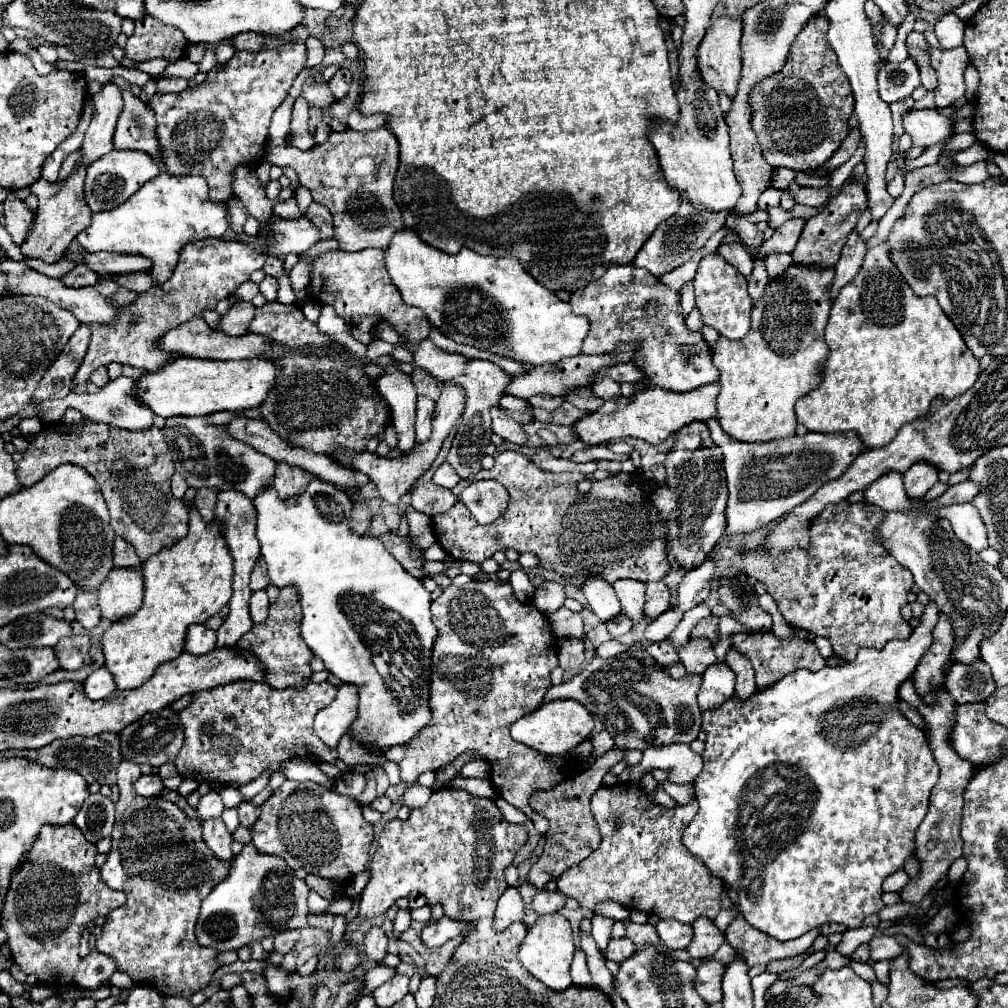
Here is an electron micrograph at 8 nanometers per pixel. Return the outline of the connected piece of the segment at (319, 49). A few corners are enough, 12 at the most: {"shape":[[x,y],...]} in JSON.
{"shape":[[316,38],[306,40],[308,68],[322,62],[326,48]]}

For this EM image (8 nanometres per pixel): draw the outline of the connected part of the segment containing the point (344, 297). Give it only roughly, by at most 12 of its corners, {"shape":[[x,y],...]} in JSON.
{"shape":[[382,250],[324,252],[308,296],[350,326],[388,322],[418,346],[430,322],[392,286]]}

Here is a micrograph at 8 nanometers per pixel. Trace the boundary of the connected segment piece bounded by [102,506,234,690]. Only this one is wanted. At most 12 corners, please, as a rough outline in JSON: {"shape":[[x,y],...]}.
{"shape":[[220,520],[142,564],[142,608],[102,636],[120,690],[142,686],[232,596]]}

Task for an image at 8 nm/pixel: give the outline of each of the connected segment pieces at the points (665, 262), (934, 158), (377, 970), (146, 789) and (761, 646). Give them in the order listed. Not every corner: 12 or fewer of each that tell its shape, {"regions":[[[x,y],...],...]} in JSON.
{"regions":[[[682,200],[632,264],[656,278],[686,264],[725,224],[725,212]],[[946,144],[927,148],[918,158],[907,160],[906,168],[936,164]],[[382,965],[359,979],[374,991],[390,980],[395,969]],[[142,774],[134,784],[140,796],[158,796],[164,790],[160,776]],[[734,634],[732,646],[766,688],[792,670],[820,670],[812,640]]]}

